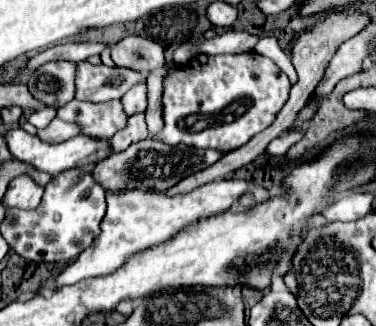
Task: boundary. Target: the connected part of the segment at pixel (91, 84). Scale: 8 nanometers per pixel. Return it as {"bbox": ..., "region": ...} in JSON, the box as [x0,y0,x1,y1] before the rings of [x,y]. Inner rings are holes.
{"bbox":[76,63,146,101],"region":[[[78,63],[76,71],[76,99],[78,101],[112,101],[120,99],[132,85],[144,81],[146,75],[122,67]]]}

